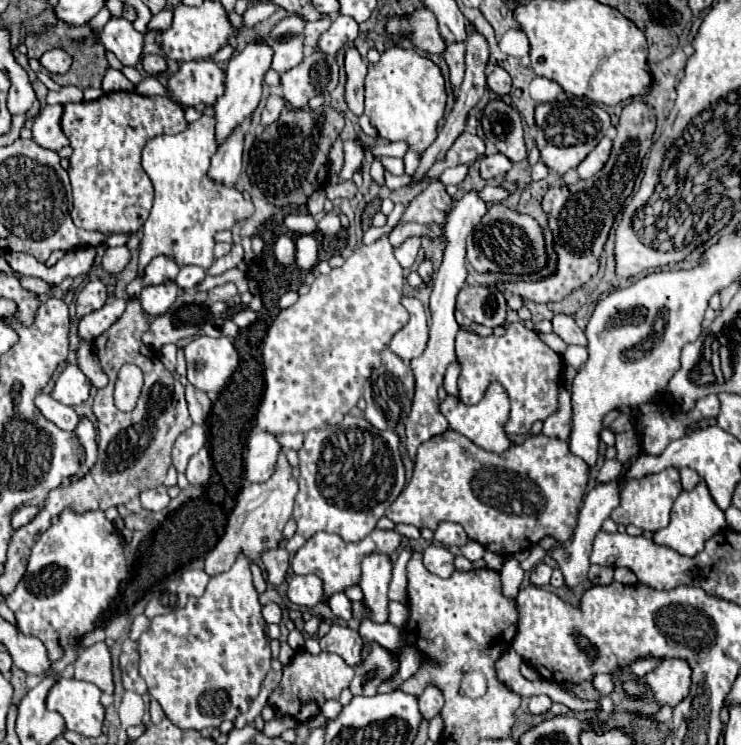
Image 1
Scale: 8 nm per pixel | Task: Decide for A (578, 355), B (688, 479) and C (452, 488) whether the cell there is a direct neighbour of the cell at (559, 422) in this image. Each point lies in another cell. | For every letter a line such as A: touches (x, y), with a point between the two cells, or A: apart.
A: touches (570, 365)
B: apart
C: touches (553, 437)

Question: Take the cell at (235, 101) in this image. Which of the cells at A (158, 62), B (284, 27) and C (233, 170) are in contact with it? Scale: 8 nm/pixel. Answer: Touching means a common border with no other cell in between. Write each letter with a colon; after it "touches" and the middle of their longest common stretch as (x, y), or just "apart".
A: apart
B: touches (273, 52)
C: touches (232, 130)

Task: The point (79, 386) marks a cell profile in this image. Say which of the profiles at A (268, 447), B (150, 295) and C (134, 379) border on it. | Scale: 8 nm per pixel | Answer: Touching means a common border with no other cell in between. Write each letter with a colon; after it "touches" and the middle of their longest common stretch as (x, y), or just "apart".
A: apart
B: apart
C: apart

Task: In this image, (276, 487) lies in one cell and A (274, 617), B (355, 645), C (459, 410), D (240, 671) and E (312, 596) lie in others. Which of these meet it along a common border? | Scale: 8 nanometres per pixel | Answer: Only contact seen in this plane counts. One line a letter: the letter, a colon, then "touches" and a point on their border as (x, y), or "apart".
A: apart
B: apart
C: apart
D: touches (233, 561)
E: apart

